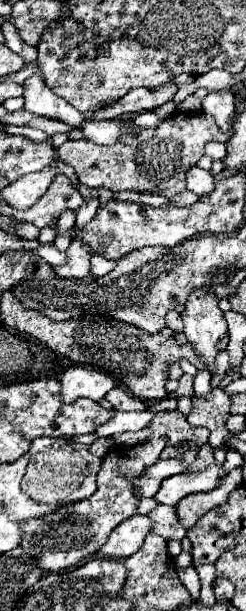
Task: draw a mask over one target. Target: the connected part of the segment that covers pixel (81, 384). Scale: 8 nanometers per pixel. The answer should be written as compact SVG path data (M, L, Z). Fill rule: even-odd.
M69 367L61 377L61 399L73 403L79 397L99 401L109 389L115 387L115 381L101 371L91 367Z

